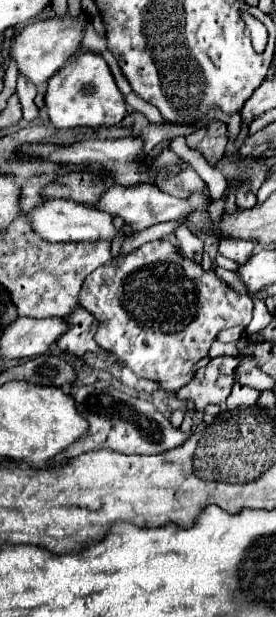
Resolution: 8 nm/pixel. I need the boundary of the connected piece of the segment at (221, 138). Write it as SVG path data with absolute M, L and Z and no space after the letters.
M211 122L201 130L187 136L187 146L201 152L209 164L217 164L227 146L227 126L223 122Z

